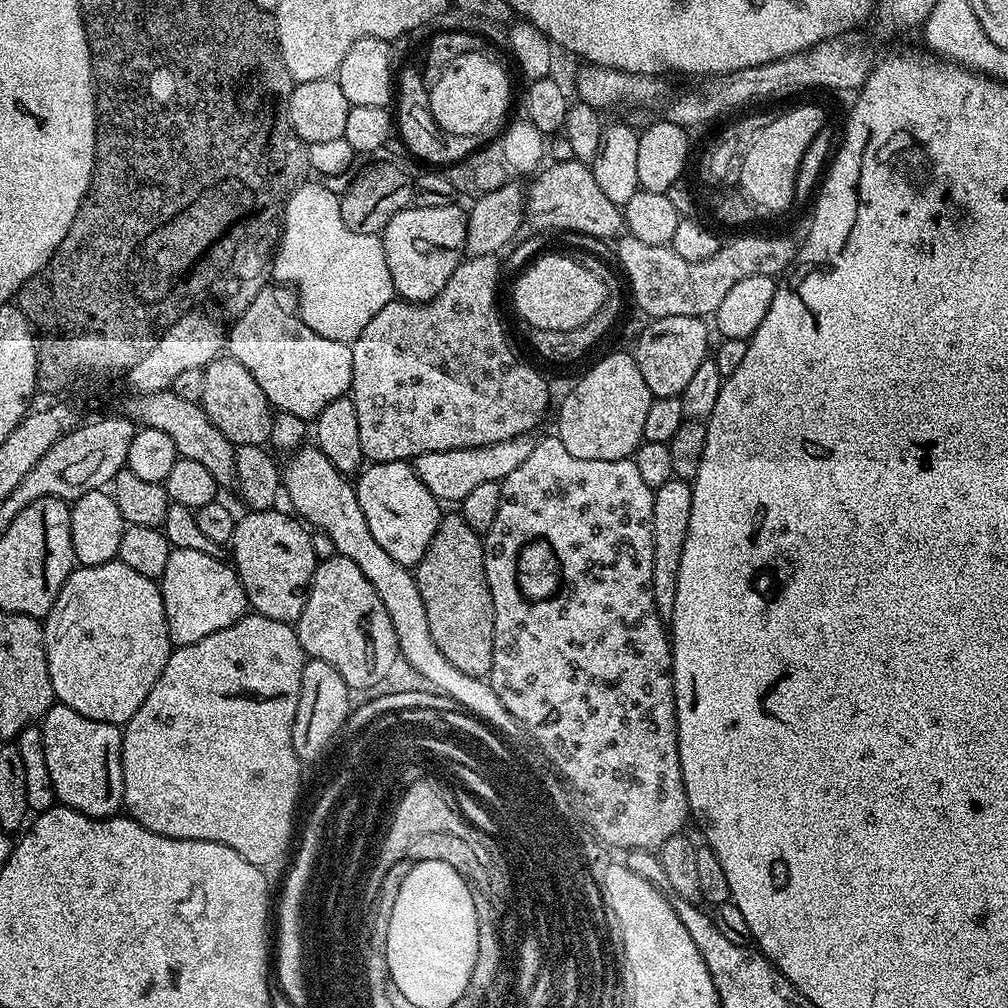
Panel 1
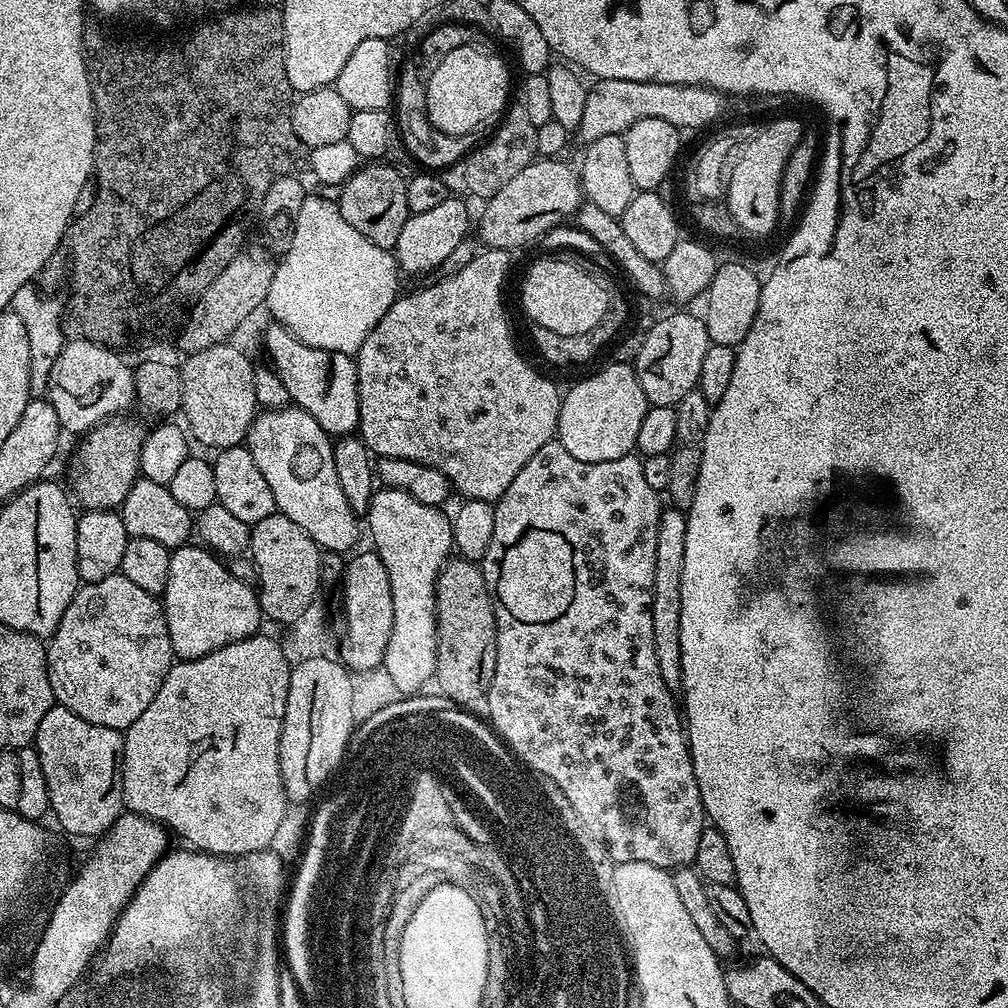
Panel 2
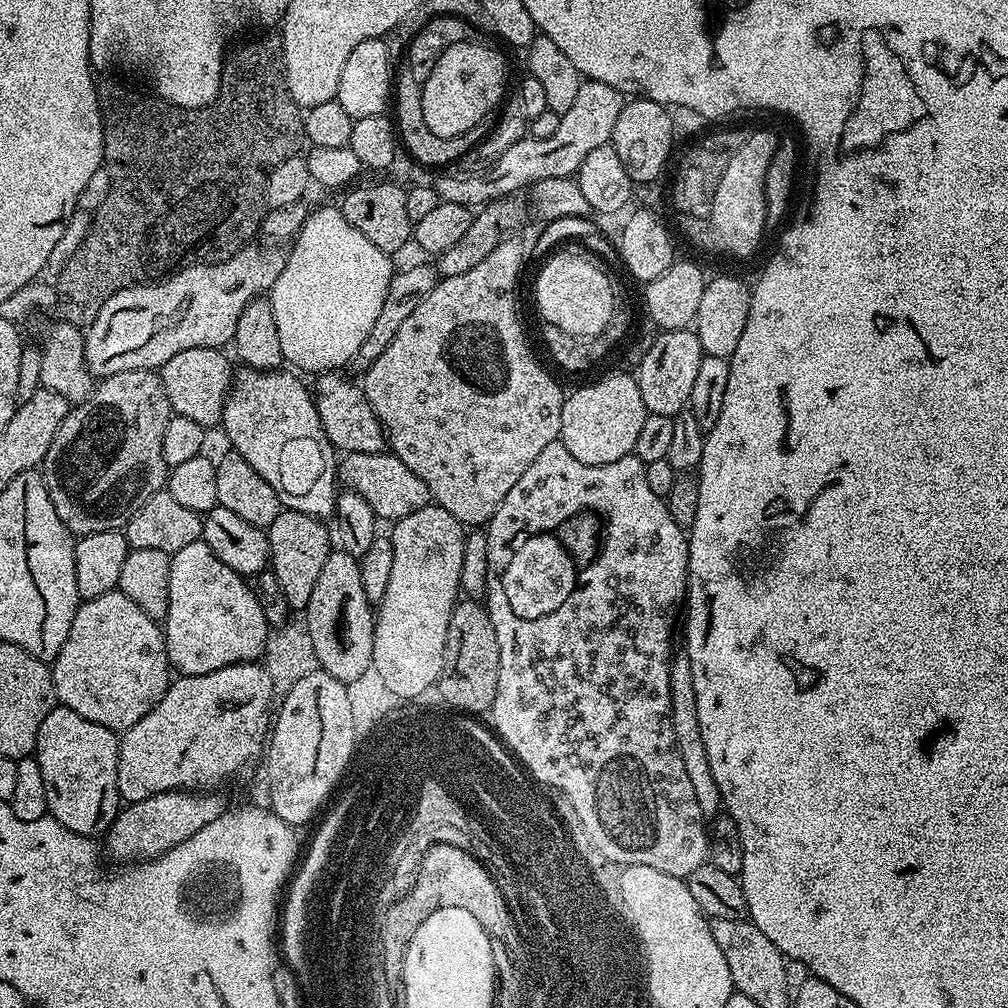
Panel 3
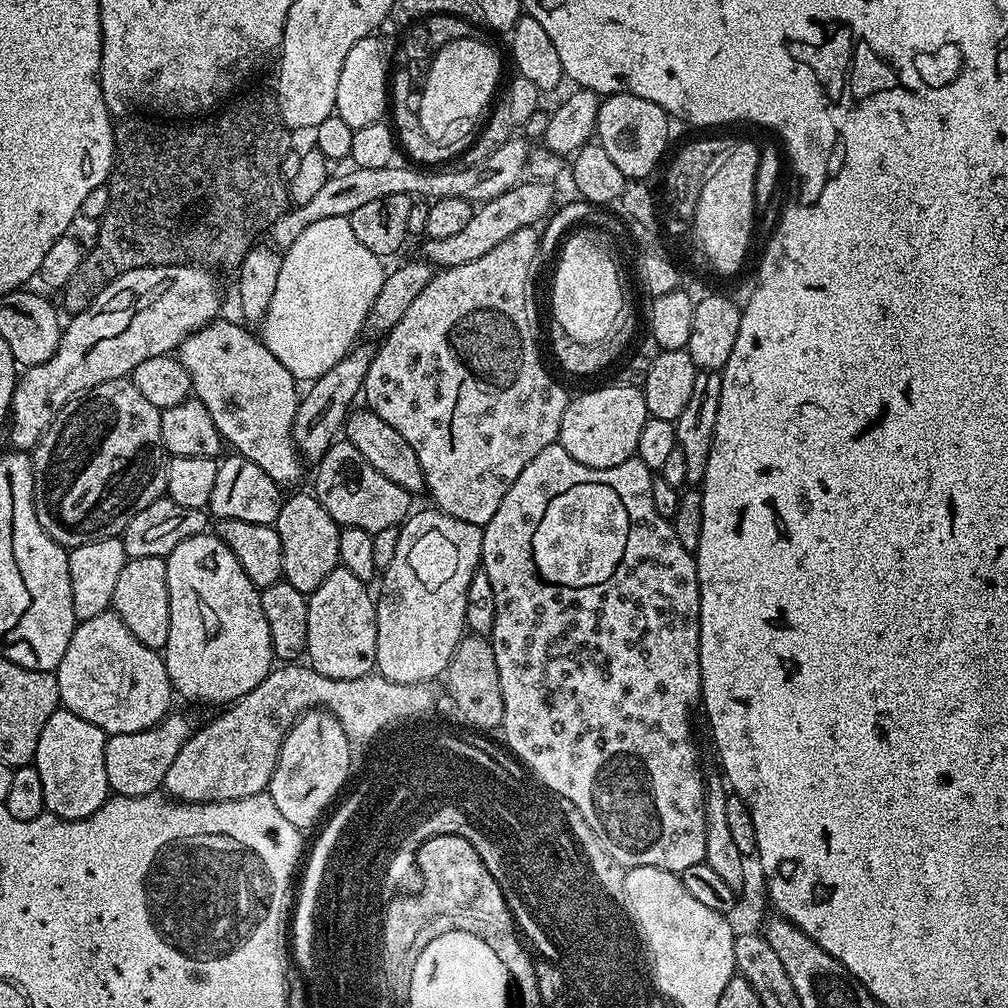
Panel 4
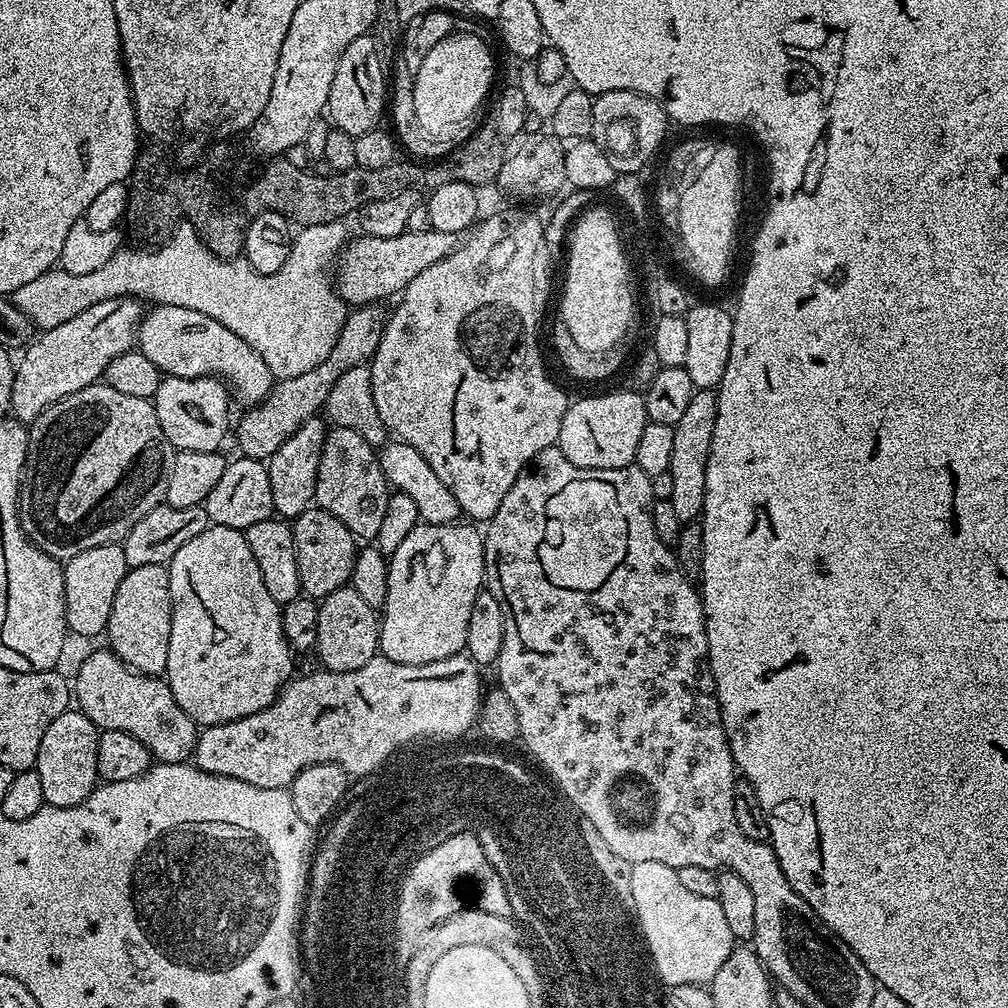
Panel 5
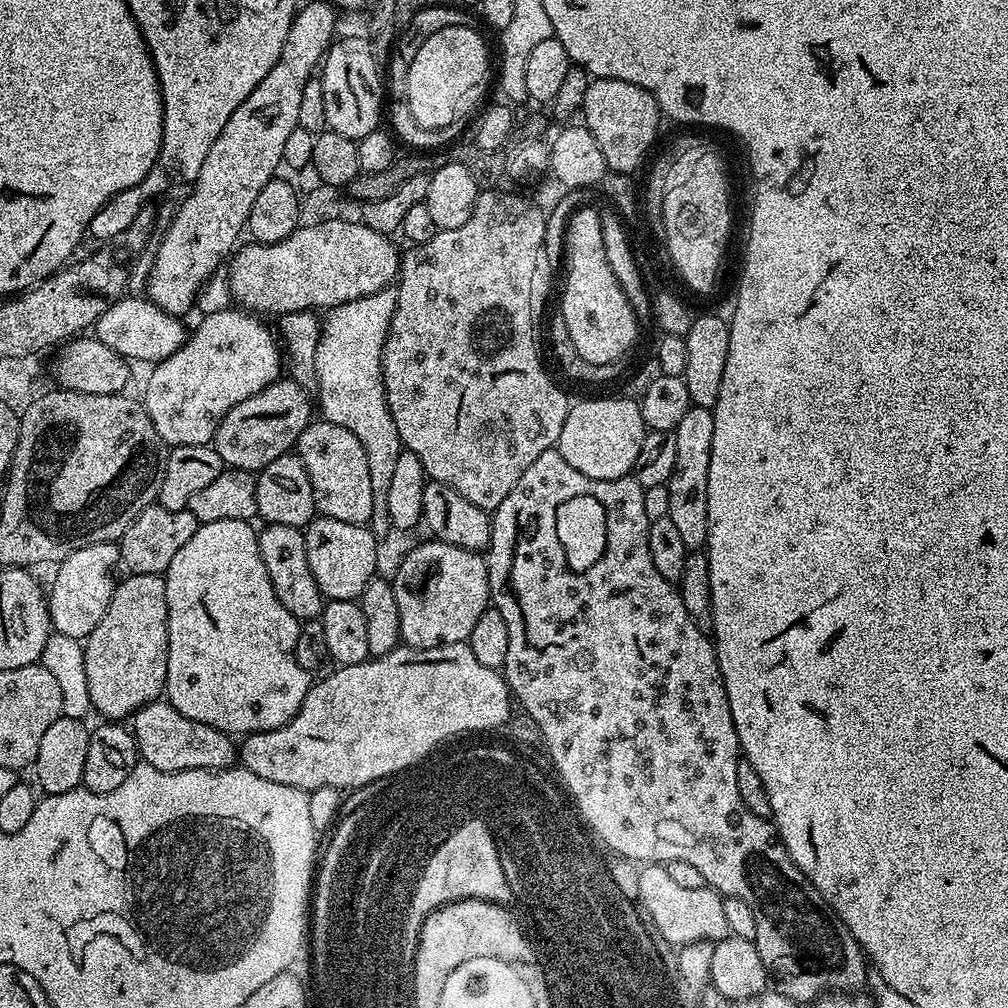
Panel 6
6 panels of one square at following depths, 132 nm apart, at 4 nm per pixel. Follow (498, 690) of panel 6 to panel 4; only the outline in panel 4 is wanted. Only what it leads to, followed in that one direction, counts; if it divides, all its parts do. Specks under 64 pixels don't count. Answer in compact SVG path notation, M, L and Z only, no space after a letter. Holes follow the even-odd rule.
M288 662L283 666L273 667L268 677L258 682L258 686L250 690L250 694L225 707L221 711L224 713L214 717L205 728L197 727L182 746L182 750L178 750L178 758L170 762L170 770L166 770L166 778L162 785L163 791L171 799L185 804L209 804L256 796L267 789L274 774L274 766L278 762L278 754L282 750L282 742L302 713L313 708L322 708L334 718L338 718L342 730L346 730L346 734L353 741L372 742L385 730L391 729L405 713L421 709L430 697L427 687L390 682L379 674L350 678L349 681L336 681L334 678L323 677L313 668L301 664L303 663Z

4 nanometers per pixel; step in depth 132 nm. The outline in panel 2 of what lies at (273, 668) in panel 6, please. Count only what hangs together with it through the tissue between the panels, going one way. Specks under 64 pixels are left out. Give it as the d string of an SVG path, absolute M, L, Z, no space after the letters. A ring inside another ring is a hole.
M185 546L175 549L170 558L170 578L166 578L166 590L162 597L166 626L170 630L173 657L182 660L193 660L210 654L222 646L255 636L261 631L260 598L252 584L239 581L231 574L227 563L203 546Z

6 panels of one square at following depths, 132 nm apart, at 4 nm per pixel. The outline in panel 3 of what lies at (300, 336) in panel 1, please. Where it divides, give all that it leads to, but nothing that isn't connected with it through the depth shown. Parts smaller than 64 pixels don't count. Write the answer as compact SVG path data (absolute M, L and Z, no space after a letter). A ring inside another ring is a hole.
M339 371L325 372L315 377L314 397L322 430L337 453L378 454L385 451L386 437L380 420L374 414L359 383L351 384Z

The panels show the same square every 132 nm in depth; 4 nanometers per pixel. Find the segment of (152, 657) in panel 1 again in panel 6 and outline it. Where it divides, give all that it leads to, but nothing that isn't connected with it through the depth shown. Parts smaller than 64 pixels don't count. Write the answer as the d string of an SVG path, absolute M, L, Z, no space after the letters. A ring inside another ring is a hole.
M164 698L137 710L136 715L131 717L130 731L136 738L139 759L154 766L154 770L221 772L224 768L233 767L238 760L238 744L229 733L219 732L217 728L202 722L194 722L186 718L186 714L178 714L178 710L174 710L174 706Z

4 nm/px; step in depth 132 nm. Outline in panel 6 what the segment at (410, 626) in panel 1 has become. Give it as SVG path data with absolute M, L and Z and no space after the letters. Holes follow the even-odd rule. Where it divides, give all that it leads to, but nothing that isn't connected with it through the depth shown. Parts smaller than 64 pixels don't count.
M125 294L97 318L94 325L95 339L102 342L102 346L110 346L119 356L129 362L145 360L148 366L155 366L161 360L170 358L179 350L186 339L184 320L179 316L172 316L162 311L158 305L140 294Z

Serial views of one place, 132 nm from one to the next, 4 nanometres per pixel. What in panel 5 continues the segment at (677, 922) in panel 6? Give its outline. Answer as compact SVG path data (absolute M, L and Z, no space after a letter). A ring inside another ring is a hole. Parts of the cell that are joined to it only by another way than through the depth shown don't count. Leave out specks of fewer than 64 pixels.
M654 862L631 865L630 883L634 897L635 922L648 946L651 963L665 986L711 985L718 966L730 958L734 941L730 925L716 898L702 898L682 886L675 868Z

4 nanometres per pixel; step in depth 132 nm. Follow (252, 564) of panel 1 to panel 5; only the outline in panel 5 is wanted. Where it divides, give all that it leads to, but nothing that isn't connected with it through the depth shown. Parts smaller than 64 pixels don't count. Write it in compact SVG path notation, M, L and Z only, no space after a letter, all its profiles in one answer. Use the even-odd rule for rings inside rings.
M311 506L291 521L294 550L298 554L298 578L305 597L323 598L347 585L352 579L358 551L357 537L352 535L334 514L324 508Z

